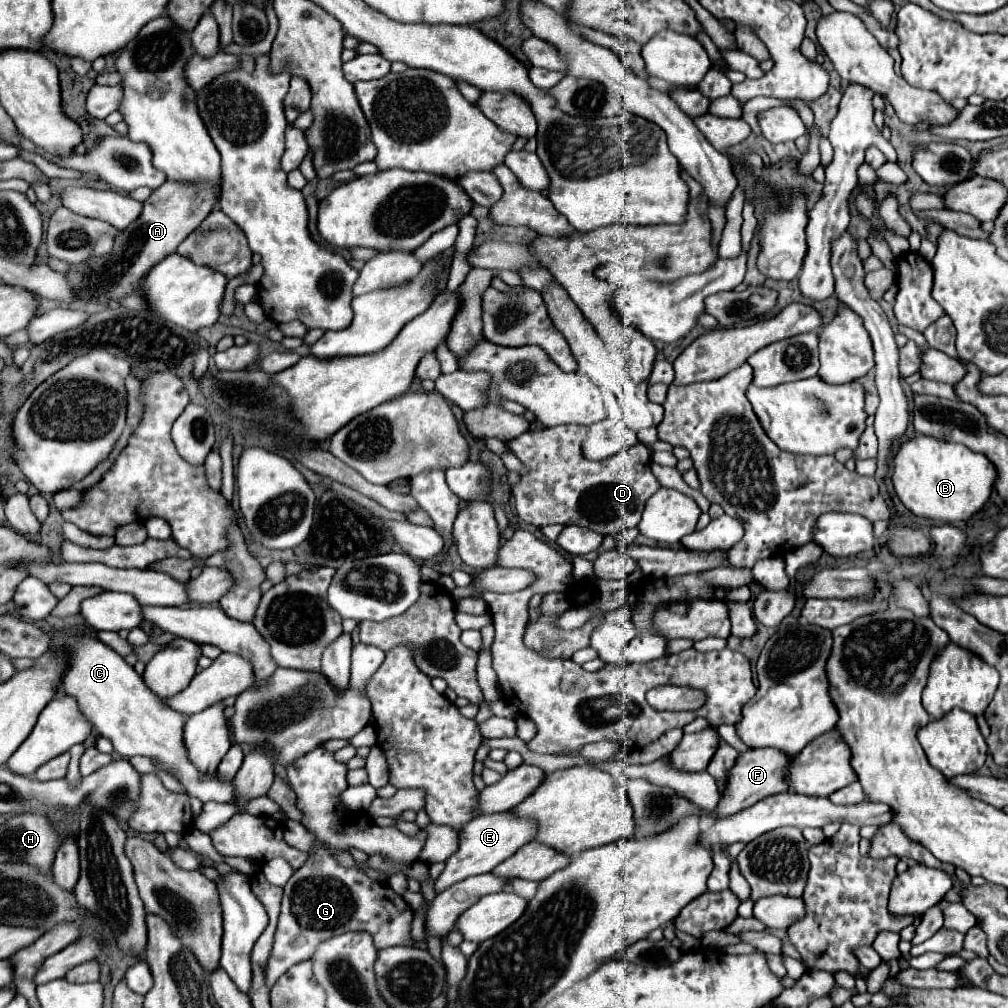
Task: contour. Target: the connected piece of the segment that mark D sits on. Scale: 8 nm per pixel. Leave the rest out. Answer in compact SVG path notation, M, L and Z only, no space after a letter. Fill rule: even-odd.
M558 425L540 433L526 431L510 441L510 449L528 469L520 483L512 487L520 519L536 527L572 523L600 535L622 533L632 519L638 519L646 499L660 489L650 471L648 449L636 443L608 459L592 461L582 455L586 431L582 425Z

